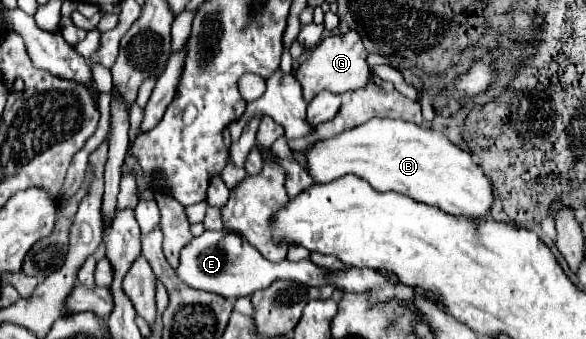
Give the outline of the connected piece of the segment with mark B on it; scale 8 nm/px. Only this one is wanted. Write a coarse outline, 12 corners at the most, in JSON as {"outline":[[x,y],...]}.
{"outline":[[371,119],[307,149],[315,183],[357,175],[481,217],[491,183],[443,133]]}

